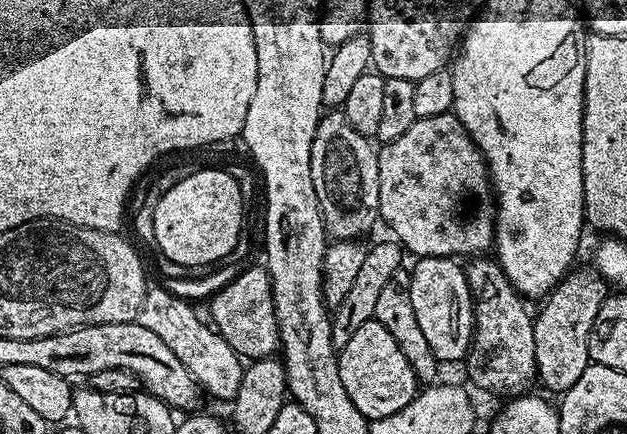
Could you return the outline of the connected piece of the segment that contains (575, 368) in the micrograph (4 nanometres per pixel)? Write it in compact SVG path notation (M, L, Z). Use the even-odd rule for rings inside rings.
M588 268L581 272L569 271L548 293L541 303L545 304L541 306L540 313L535 313L532 322L538 380L555 394L567 392L574 382L578 382L578 378L582 378L582 370L588 368L594 318L598 318L598 310L602 310L602 302L610 294L608 281L603 280L599 272Z

